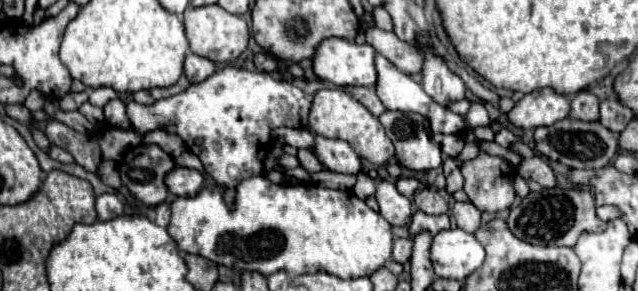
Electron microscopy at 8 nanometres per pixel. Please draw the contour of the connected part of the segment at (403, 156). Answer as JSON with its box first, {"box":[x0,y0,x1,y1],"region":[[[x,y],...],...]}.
{"box":[379,111,443,171],"region":[[[385,111],[379,115],[379,121],[395,145],[395,155],[401,167],[411,171],[429,171],[443,163],[441,149],[431,139],[429,123],[423,115]]]}

